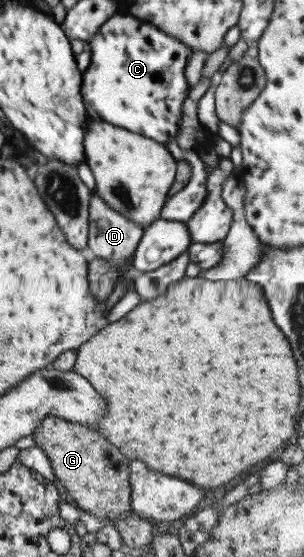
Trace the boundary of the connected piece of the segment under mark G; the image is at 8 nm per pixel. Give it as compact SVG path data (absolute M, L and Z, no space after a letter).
M45 417L42 425L34 430L36 445L49 459L54 484L77 508L97 518L116 522L121 515L131 512L128 484L129 460L93 429L86 425L64 421L59 417Z

